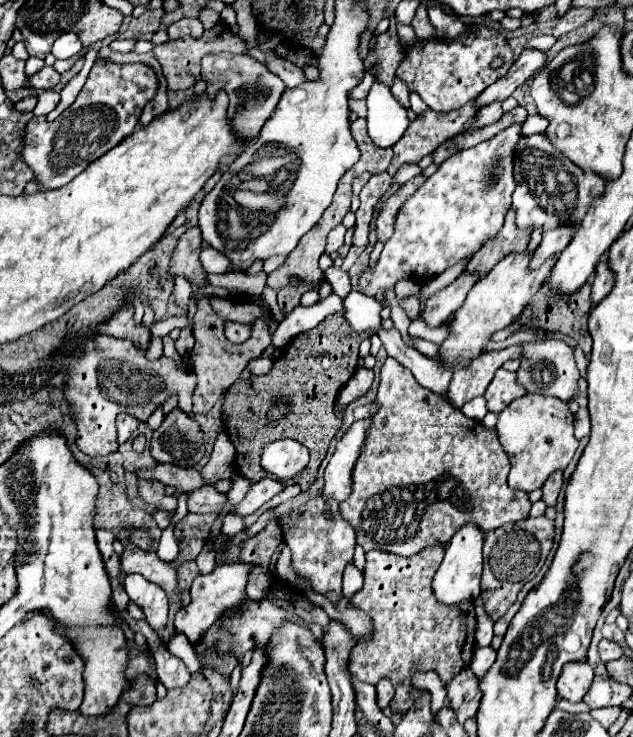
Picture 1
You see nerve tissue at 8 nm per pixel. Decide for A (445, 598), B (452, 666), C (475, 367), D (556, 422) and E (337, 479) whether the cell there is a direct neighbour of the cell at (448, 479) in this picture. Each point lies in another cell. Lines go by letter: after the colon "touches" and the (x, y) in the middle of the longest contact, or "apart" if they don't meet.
A: touches (462, 527)
B: touches (404, 556)
C: touches (453, 405)
D: touches (508, 464)
E: touches (356, 459)

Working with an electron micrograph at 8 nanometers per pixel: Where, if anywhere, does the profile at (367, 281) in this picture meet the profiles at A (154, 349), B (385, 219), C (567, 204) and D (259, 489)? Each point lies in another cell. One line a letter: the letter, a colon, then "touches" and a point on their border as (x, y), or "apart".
A: apart
B: touches (399, 210)
C: touches (512, 170)
D: apart

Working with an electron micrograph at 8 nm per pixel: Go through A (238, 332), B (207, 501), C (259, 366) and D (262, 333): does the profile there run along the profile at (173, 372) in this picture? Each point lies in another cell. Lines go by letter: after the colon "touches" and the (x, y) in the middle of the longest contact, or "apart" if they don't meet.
A: apart
B: apart
C: apart
D: touches (194, 389)

